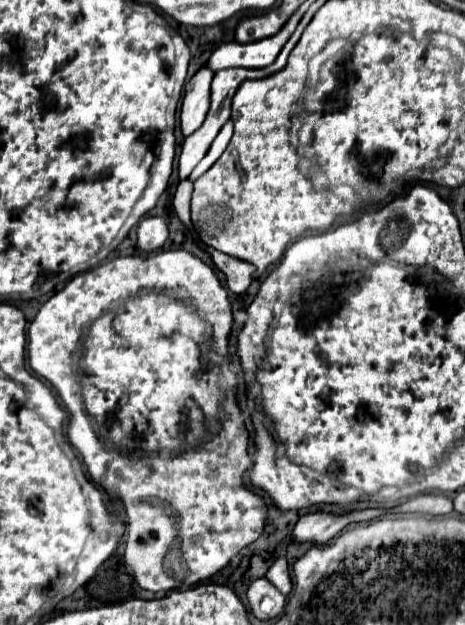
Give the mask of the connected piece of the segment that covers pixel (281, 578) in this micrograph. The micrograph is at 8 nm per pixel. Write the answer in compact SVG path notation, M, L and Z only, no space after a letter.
M279 557L267 571L265 575L283 595L289 595L291 593L291 577L289 577L289 569L287 569L287 561L283 557Z

